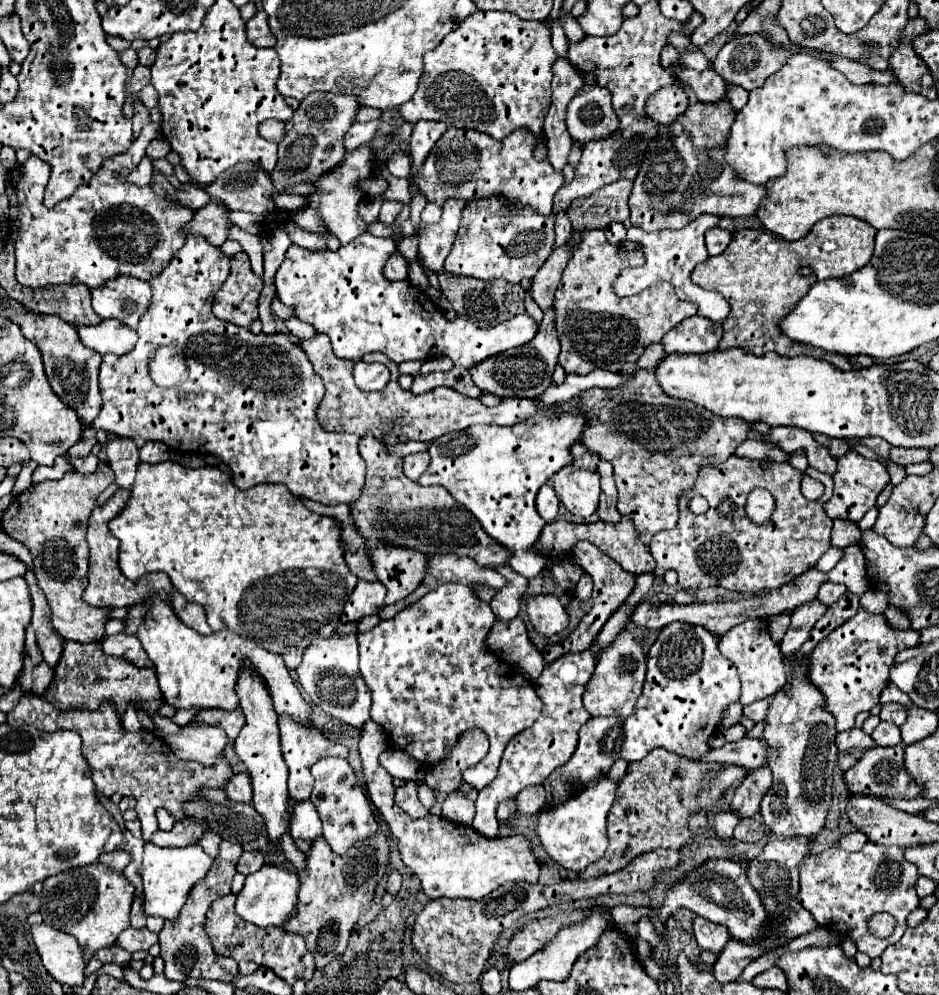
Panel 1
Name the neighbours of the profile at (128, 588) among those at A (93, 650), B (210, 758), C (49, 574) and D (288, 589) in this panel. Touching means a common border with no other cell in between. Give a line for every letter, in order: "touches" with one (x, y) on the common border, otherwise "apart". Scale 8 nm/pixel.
A: apart
B: apart
C: touches (87, 567)
D: touches (118, 538)

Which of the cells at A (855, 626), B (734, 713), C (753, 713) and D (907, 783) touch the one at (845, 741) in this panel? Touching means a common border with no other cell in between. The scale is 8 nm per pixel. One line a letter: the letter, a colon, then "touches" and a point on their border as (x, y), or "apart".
A: touches (846, 730)
B: apart
C: apart
D: touches (867, 748)

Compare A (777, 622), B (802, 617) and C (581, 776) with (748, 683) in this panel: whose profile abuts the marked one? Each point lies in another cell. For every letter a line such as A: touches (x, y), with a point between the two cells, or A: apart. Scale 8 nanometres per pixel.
A: touches (769, 633)
B: touches (780, 651)
C: touches (732, 664)

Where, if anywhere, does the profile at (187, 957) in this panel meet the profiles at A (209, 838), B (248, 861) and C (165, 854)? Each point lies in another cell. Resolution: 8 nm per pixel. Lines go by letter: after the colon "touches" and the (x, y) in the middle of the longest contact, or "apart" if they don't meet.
A: touches (218, 849)
B: touches (236, 862)
C: touches (189, 892)

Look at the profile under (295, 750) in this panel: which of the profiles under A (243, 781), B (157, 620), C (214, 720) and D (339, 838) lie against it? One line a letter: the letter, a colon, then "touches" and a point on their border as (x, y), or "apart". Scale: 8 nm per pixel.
A: apart
B: touches (295, 720)
C: apart
D: touches (317, 762)

